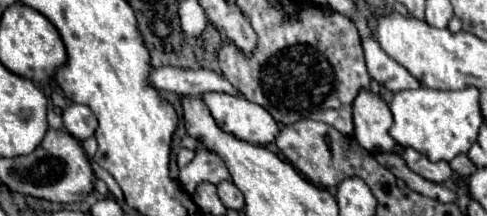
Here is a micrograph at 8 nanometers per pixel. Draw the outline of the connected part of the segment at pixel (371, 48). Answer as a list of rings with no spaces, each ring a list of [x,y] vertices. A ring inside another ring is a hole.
[[[358,17],[358,21],[354,21],[354,25],[358,27],[360,39],[362,39],[362,49],[366,55],[366,67],[372,79],[376,79],[380,85],[384,85],[390,91],[404,91],[404,89],[420,89],[422,83],[410,75],[410,71],[406,67],[402,67],[400,63],[396,63],[394,59],[390,59],[382,47],[378,45],[378,41],[374,41],[374,37],[370,37],[370,33],[366,33],[366,25],[362,25],[362,17]]]

